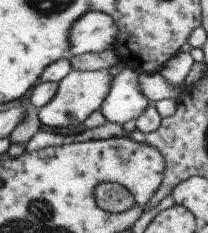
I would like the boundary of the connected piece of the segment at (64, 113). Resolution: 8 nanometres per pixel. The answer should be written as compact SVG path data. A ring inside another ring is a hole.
M71 70L57 82L57 89L50 102L37 109L37 116L40 124L46 128L70 128L82 124L86 117L94 110L98 109L104 96L110 90L112 75L106 70L100 71L77 71Z

